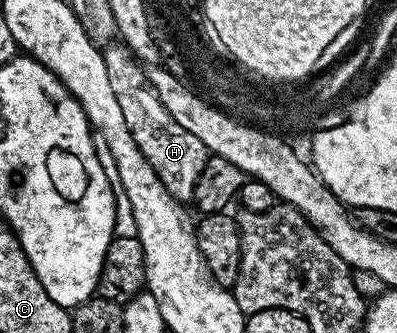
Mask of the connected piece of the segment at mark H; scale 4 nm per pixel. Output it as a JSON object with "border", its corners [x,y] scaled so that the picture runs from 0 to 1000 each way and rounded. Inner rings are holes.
{"border":[[[264,141],[259,162],[267,225],[277,234],[287,285],[297,291],[297,318],[317,351],[317,381],[338,408],[338,426],[348,432],[348,450],[358,450],[368,486],[388,498],[388,523],[398,523],[408,559],[418,559],[426,583],[456,607],[481,604],[499,535],[509,523],[509,498],[519,498],[529,459],[519,438],[509,438],[504,417],[489,414],[489,402],[476,402],[461,378],[438,366],[438,354],[428,354],[426,333],[418,318],[408,318],[398,282],[383,264],[355,183],[320,141],[292,141]]]}

